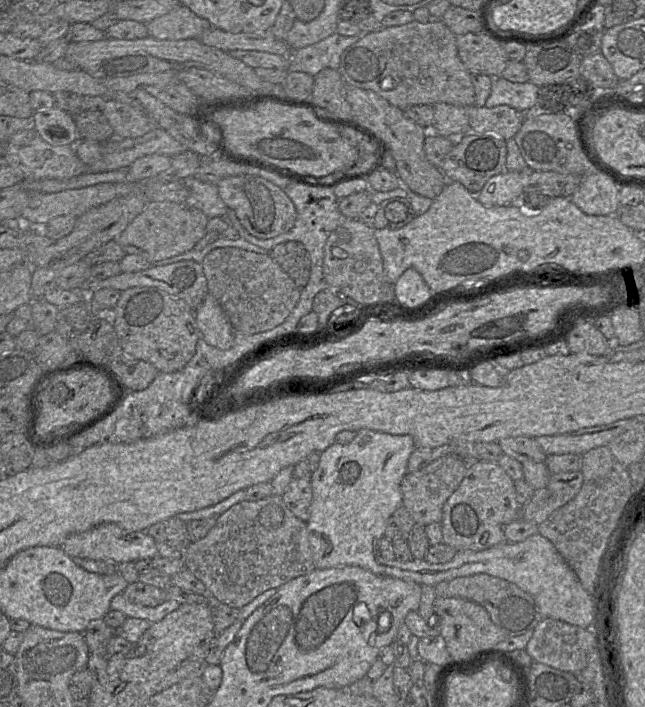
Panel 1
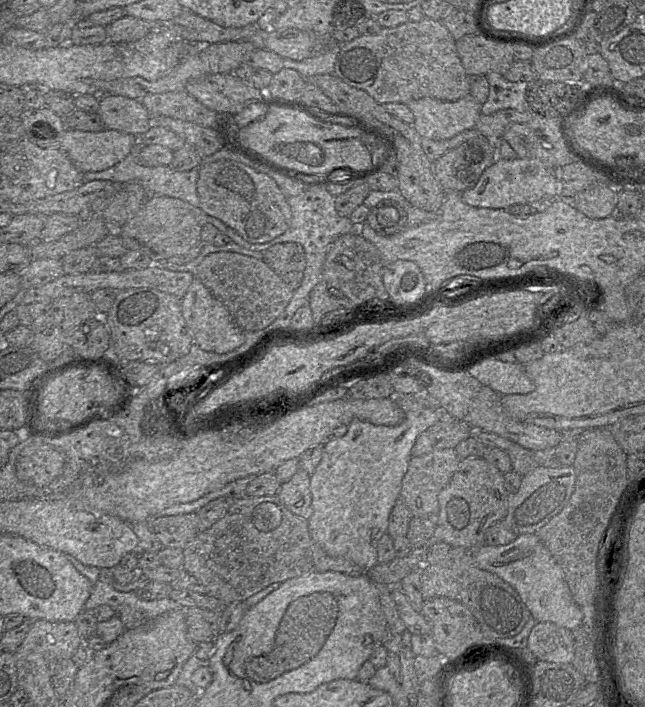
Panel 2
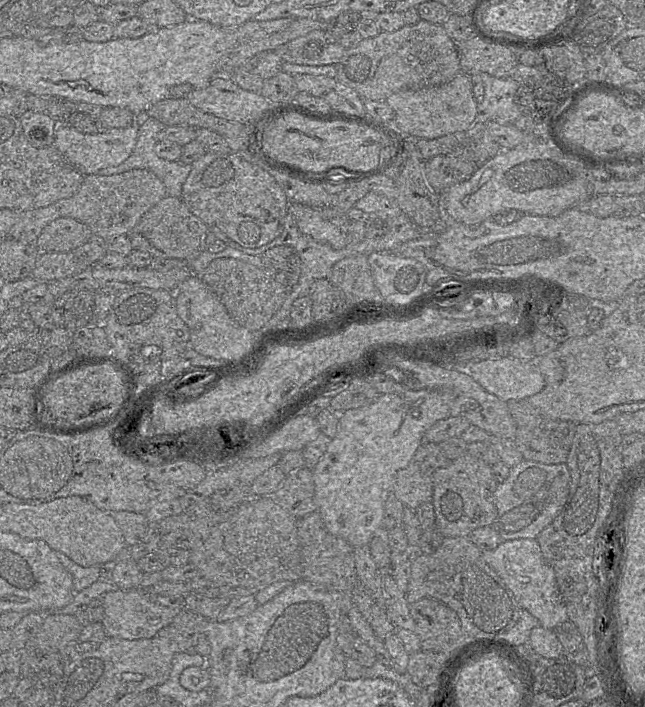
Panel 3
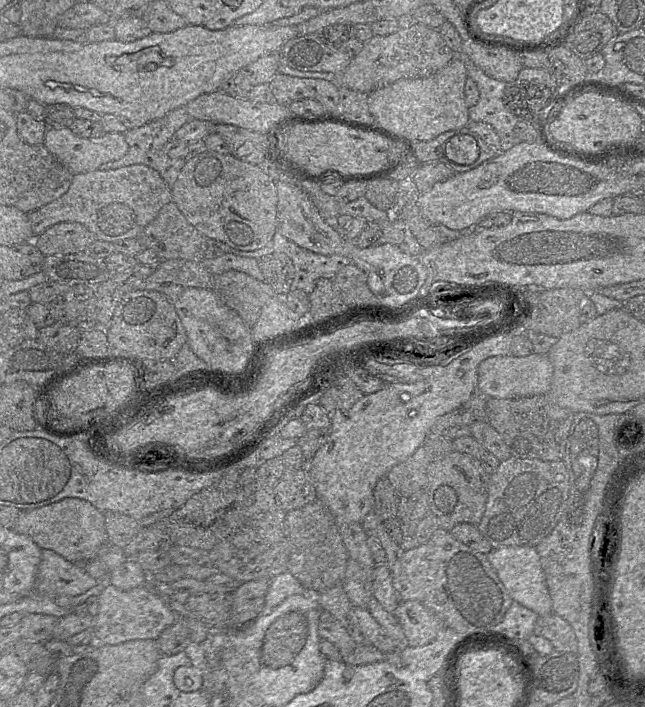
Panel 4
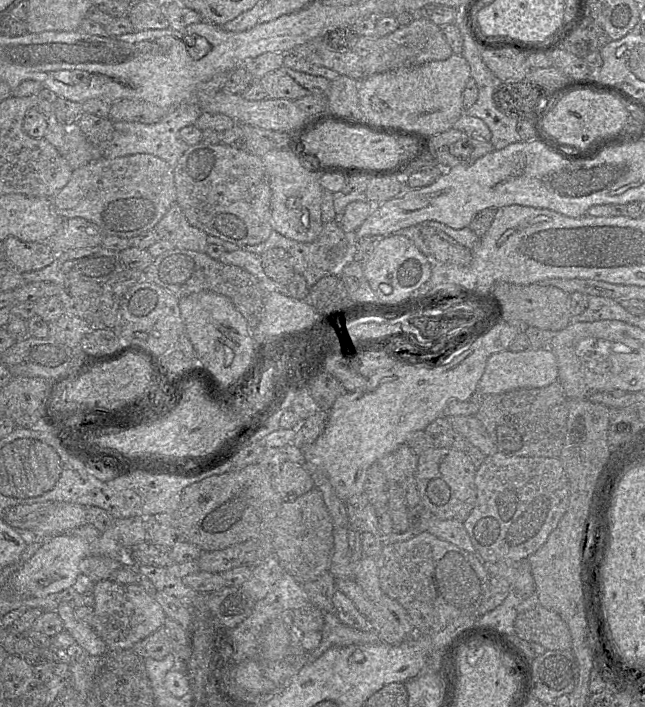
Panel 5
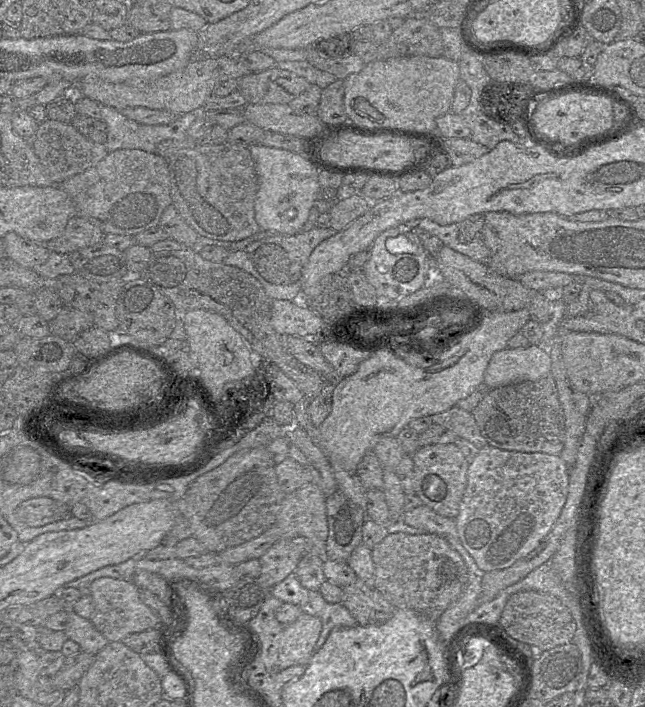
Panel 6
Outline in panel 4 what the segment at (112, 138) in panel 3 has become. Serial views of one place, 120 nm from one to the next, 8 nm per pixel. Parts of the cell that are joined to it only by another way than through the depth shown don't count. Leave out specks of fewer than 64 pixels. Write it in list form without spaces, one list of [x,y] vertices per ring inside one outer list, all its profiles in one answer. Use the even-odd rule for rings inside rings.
[[[69,127],[48,128],[44,147],[73,175],[97,170],[128,151],[124,133],[106,132],[100,138],[82,138]]]

